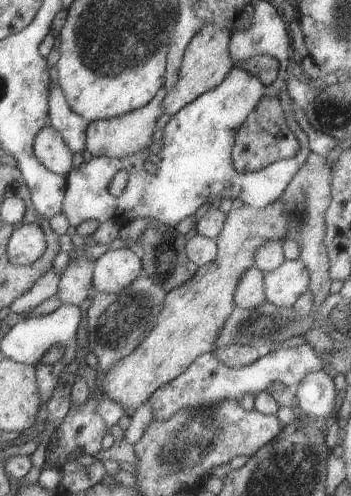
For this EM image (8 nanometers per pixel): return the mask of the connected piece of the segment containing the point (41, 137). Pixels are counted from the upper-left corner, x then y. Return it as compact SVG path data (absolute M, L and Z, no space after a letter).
M51 126L37 131L32 143L33 155L48 171L66 176L70 171L72 153L58 131Z

